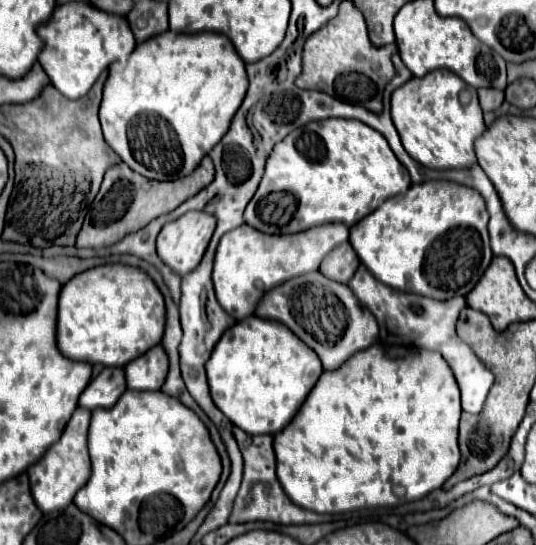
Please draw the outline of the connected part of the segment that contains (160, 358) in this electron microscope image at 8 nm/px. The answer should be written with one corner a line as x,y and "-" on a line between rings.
155,345
143,357
137,357
135,361
125,365
127,389
157,391
157,389
161,389
161,385
167,377
167,369
169,369
167,355
163,353
161,345

